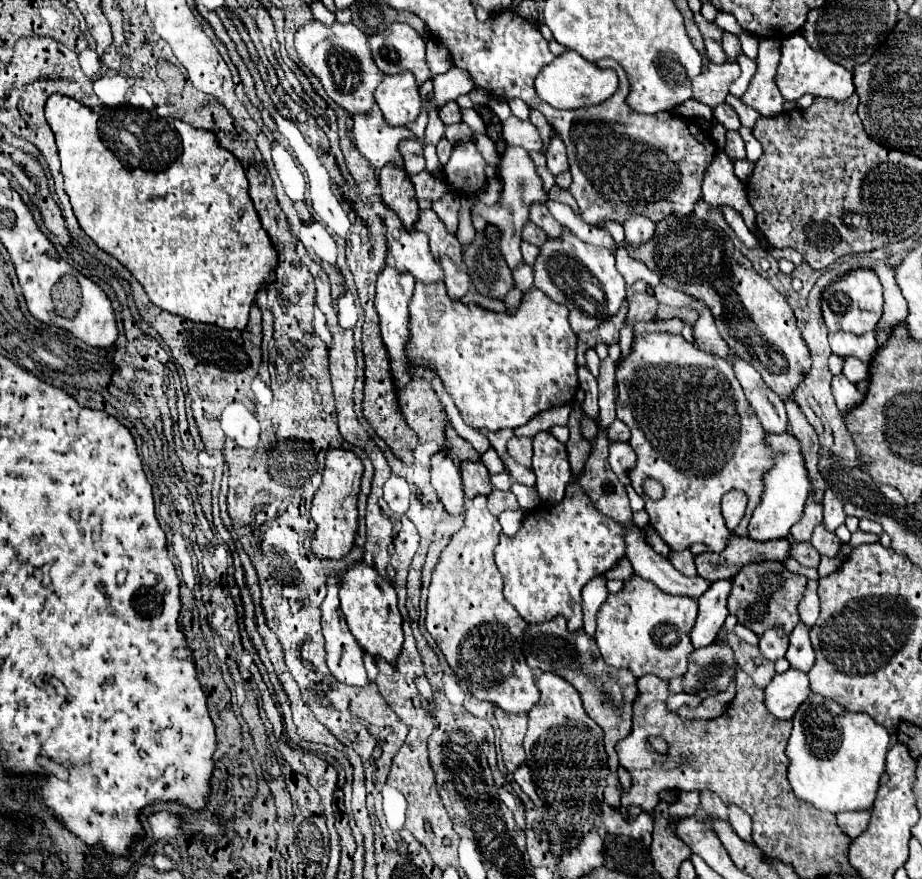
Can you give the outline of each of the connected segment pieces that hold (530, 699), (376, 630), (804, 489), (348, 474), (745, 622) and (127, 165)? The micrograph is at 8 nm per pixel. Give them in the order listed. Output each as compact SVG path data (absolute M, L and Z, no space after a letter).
M486 496L472 498L470 506L466 508L462 530L452 536L450 544L440 556L440 562L434 568L432 584L428 588L426 628L436 640L438 648L444 652L458 680L464 682L478 700L488 700L510 714L520 714L528 712L538 702L540 692L522 652L522 634L528 624L502 596L502 576L498 574L498 568L494 564L494 548L498 544L500 532L502 528L498 518L486 510Z
M354 562L348 566L346 574L340 580L340 606L346 616L348 628L360 646L374 658L384 658L390 664L396 664L396 658L402 650L402 616L398 610L398 596L394 586L384 580L374 566L366 562Z
M766 432L764 438L766 444L774 450L774 466L766 470L764 476L764 492L760 498L760 504L756 506L748 534L752 540L774 540L774 538L788 538L790 528L802 518L804 504L810 494L810 478L806 474L806 466L802 462L802 448L798 446L798 438L794 438L790 432L786 434L770 434Z
M330 448L326 452L326 468L322 472L324 480L312 500L312 518L318 524L316 538L312 540L312 550L318 558L342 558L352 550L358 530L356 500L360 492L362 472L362 462L352 450Z
M758 562L744 566L732 580L732 590L728 598L728 610L738 618L738 622L758 636L772 626L782 626L786 634L798 624L798 602L806 590L806 578L788 572L780 562Z
M52 94L48 98L46 120L52 126L52 132L56 136L56 144L58 144L58 152L60 152L60 160L62 160L64 188L70 196L72 210L78 218L82 230L96 242L96 246L102 248L104 252L112 254L114 258L118 258L134 274L134 278L144 286L148 298L156 306L160 306L162 310L176 314L176 316L182 316L182 318L188 318L188 320L194 320L194 322L214 324L214 326L224 328L224 330L232 330L232 328L242 330L248 324L248 314L250 314L250 308L252 308L260 288L264 284L276 282L274 270L278 266L278 258L276 258L274 244L270 242L270 236L262 228L258 212L256 212L252 198L248 194L248 180L246 180L244 168L232 152L224 150L216 142L216 134L210 130L192 128L190 124L186 124L178 118L162 118L154 110L140 112L140 110L134 110L130 106L92 110L92 108L86 108L84 104L80 104L78 100L62 96L62 94Z

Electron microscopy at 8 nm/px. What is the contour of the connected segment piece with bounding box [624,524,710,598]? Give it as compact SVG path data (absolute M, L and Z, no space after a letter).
M636 524L624 528L624 540L626 540L626 558L630 560L636 576L654 582L660 590L676 596L686 594L691 598L700 598L710 588L710 582L706 582L704 578L684 576L666 558L656 554L652 546L646 542L644 530L638 528Z

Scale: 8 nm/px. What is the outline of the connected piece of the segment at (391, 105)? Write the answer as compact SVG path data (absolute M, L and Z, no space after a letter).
M402 72L394 76L384 76L374 98L392 126L406 126L416 120L422 110L422 98L414 74Z

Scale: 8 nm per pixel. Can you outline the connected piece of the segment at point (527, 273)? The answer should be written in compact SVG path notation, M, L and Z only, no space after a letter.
M524 262L524 266L516 266L516 268L512 270L512 276L514 276L514 284L516 284L522 292L526 292L528 288L532 288L534 274L532 274L532 266L528 266L526 262Z

